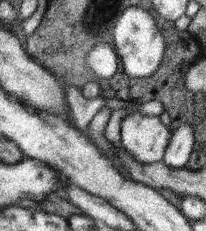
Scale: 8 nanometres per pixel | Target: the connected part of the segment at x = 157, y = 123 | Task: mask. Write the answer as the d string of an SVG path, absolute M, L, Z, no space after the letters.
M133 111L121 120L121 144L137 162L151 164L164 157L171 132L158 116Z

